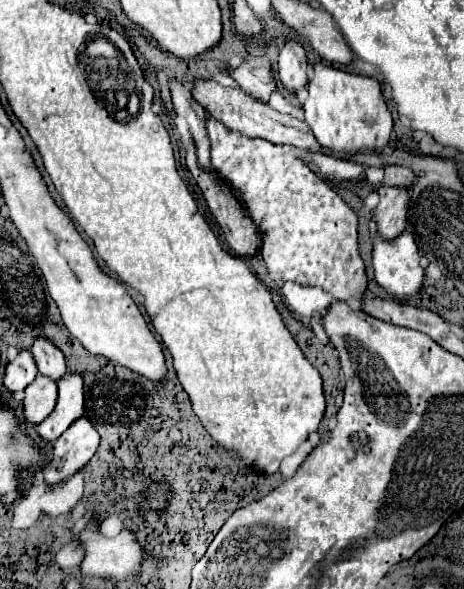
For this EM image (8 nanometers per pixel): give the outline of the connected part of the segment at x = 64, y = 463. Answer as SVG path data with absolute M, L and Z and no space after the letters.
M86 417L72 423L62 433L62 437L52 443L50 461L42 469L44 483L52 487L82 471L86 463L92 459L92 455L96 453L98 443L100 443L100 435L96 433L94 425Z

